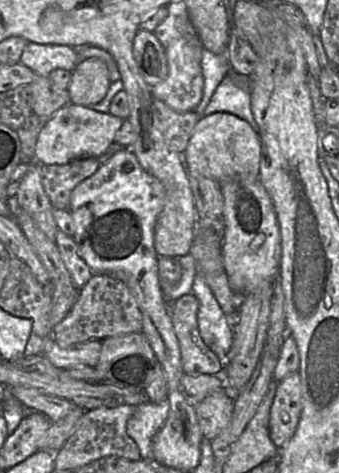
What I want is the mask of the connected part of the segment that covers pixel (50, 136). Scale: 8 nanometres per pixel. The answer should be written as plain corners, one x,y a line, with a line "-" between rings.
68,103
56,111
41,129
36,142
35,161
44,165
63,165
83,157
98,158
114,143
116,132
124,120
87,106

